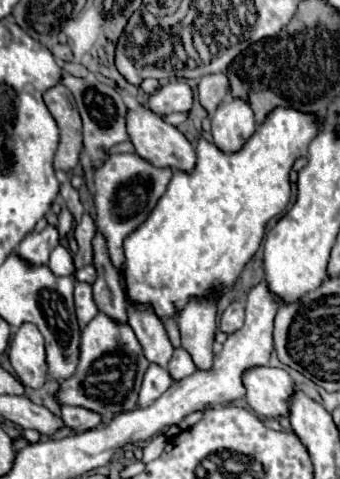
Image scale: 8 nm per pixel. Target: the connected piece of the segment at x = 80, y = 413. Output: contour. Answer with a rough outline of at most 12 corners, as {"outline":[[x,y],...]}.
{"outline":[[61,407],[59,417],[77,433],[101,423],[97,413],[77,407]]}

